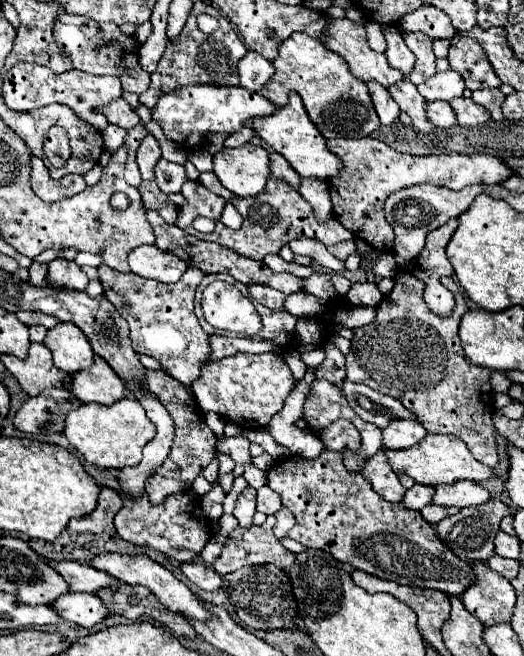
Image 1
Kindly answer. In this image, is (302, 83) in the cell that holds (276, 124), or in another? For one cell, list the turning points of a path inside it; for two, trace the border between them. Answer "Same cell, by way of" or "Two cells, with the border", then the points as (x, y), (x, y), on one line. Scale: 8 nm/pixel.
Two cells, with the border (278, 108), (284, 107), (289, 102), (289, 93), (291, 91), (297, 92), (303, 100), (311, 121), (315, 123), (321, 135), (326, 137), (326, 139)

